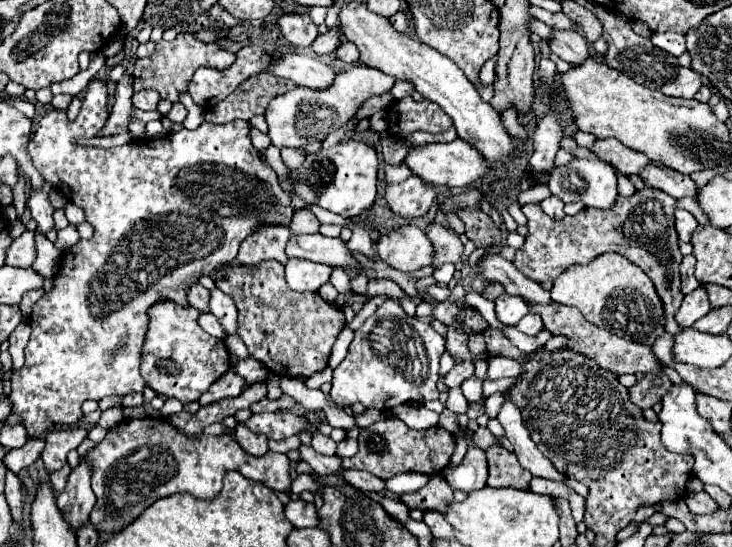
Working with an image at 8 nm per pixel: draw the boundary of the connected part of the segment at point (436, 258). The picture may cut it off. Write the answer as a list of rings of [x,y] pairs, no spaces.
[[[431,223],[427,227],[427,237],[431,239],[435,253],[433,253],[433,265],[443,265],[443,263],[455,263],[461,259],[463,253],[463,245],[457,237],[457,233],[453,233],[447,227],[441,227],[437,223]]]

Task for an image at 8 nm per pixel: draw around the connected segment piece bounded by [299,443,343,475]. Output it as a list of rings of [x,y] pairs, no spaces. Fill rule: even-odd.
[[[299,445],[299,455],[303,461],[307,461],[315,473],[319,475],[333,475],[337,473],[341,467],[341,457],[333,455],[333,457],[325,457],[325,455],[319,455],[317,451],[313,451],[309,445]]]

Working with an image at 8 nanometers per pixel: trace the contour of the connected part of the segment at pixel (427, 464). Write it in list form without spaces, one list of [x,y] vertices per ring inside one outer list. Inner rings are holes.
[[[397,417],[381,419],[369,427],[361,429],[357,441],[359,441],[357,455],[351,459],[343,459],[343,467],[345,469],[363,469],[363,471],[377,475],[379,479],[389,479],[393,475],[407,473],[407,471],[415,471],[415,473],[423,473],[423,475],[437,475],[449,465],[449,459],[455,451],[455,437],[451,433],[447,433],[445,429],[431,427],[425,431],[417,431],[417,429],[407,427]]]

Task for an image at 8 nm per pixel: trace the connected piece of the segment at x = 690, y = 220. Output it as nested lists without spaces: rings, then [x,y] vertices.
[[[675,209],[675,229],[679,235],[679,241],[689,241],[689,237],[693,235],[693,231],[697,229],[697,221],[695,217],[685,211],[685,209]]]

